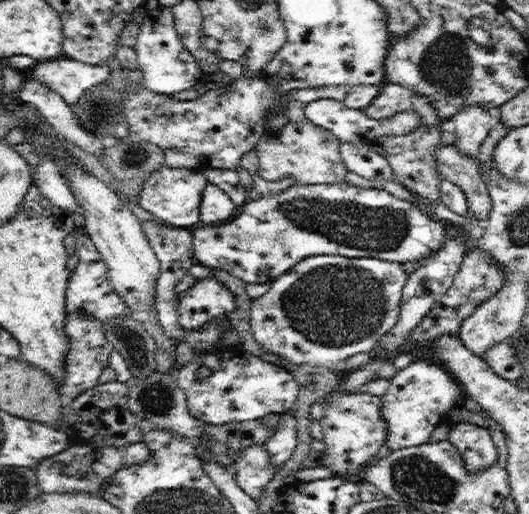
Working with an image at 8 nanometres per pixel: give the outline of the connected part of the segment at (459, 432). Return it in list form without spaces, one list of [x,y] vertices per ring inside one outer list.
[[[467,422],[451,424],[448,439],[464,458],[470,473],[485,470],[498,459],[498,447],[489,429]]]

